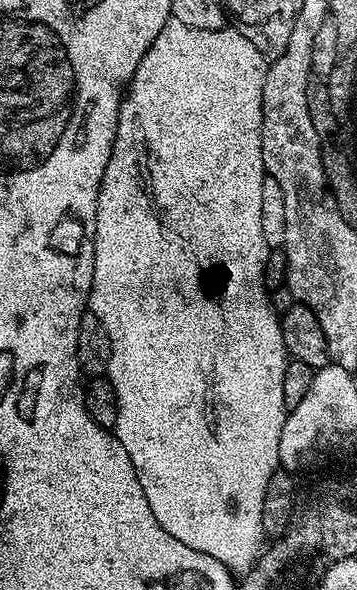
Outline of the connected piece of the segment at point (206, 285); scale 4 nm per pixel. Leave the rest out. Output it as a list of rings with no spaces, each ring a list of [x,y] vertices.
[[[168,19],[166,26],[154,38],[150,50],[138,62],[134,78],[126,85],[126,95],[120,102],[118,130],[114,146],[110,150],[110,162],[106,162],[106,174],[102,174],[98,206],[96,207],[96,233],[94,234],[94,278],[88,295],[88,308],[106,326],[110,334],[112,353],[106,373],[118,398],[118,418],[115,434],[118,442],[126,446],[130,462],[138,474],[142,494],[158,518],[158,526],[166,534],[178,538],[182,546],[208,554],[222,562],[233,574],[243,574],[260,559],[266,544],[262,526],[262,502],[266,498],[266,486],[280,468],[278,438],[282,438],[282,426],[286,409],[282,398],[282,374],[290,359],[282,342],[280,316],[269,300],[264,286],[263,268],[266,266],[269,246],[262,238],[262,182],[266,175],[262,162],[262,86],[268,64],[266,57],[235,27],[225,26],[219,32],[194,30],[194,26],[182,26],[182,22]]]

